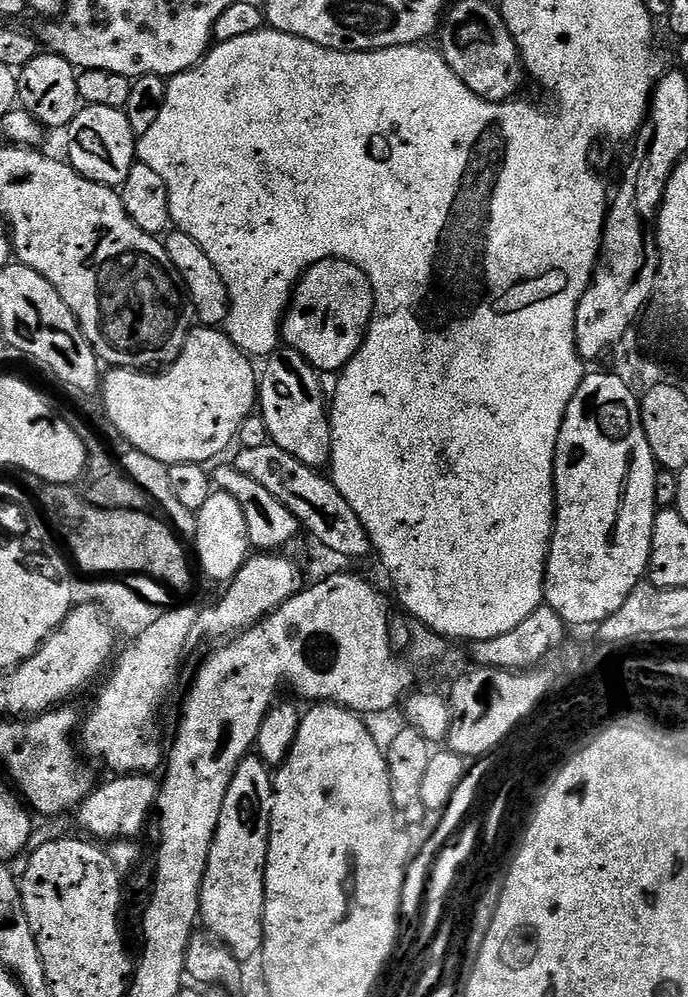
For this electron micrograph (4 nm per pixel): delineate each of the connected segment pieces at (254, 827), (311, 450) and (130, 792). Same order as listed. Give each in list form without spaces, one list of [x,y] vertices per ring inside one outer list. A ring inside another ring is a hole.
[[[249,754],[238,766],[234,778],[230,782],[230,790],[226,790],[226,802],[222,802],[222,814],[218,818],[218,830],[214,834],[214,842],[210,846],[210,858],[206,862],[206,878],[202,882],[202,894],[200,895],[200,920],[209,933],[219,940],[225,948],[228,948],[241,962],[247,962],[251,956],[259,957],[264,946],[264,867],[268,857],[268,835],[270,834],[270,818],[272,817],[272,794],[274,791],[274,776],[269,765],[260,759],[259,755]]]
[[[280,346],[270,356],[263,361],[264,368],[262,364],[258,376],[258,412],[264,417],[271,443],[286,450],[286,454],[294,454],[298,462],[323,469],[332,458],[332,422],[326,392],[324,396],[324,388],[320,385],[321,373],[293,348]]]
[[[120,774],[116,780],[108,780],[104,785],[93,787],[92,792],[80,803],[80,807],[75,809],[74,817],[80,823],[81,833],[95,838],[100,842],[113,842],[118,840],[131,840],[138,837],[144,828],[144,823],[148,820],[148,815],[153,815],[156,808],[156,797],[158,795],[158,784],[151,775],[148,774]]]

